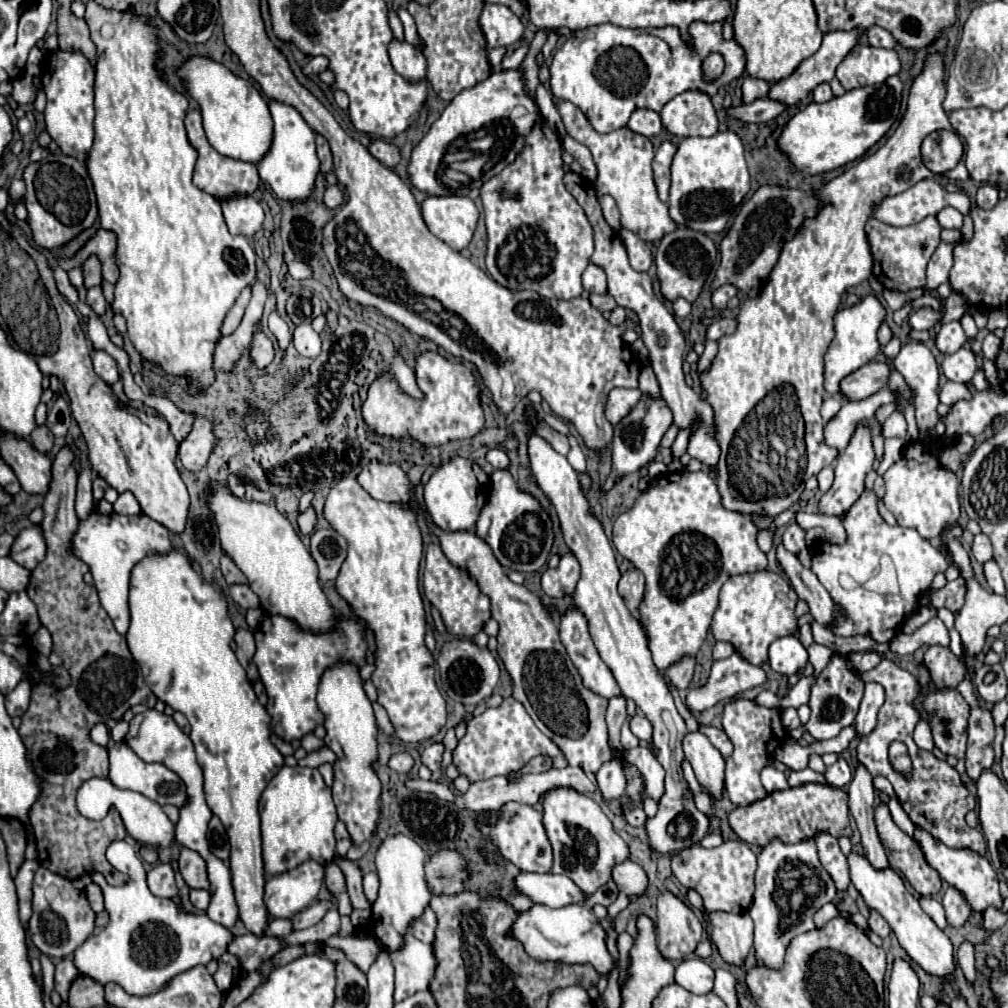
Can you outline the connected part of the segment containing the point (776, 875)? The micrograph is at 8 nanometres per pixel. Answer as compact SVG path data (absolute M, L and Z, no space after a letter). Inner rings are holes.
M771 839L757 855L757 865L757 889L749 907L749 915L755 923L755 959L757 965L779 971L791 941L801 933L817 929L813 915L835 899L837 887L819 861L815 839L803 839L791 845Z

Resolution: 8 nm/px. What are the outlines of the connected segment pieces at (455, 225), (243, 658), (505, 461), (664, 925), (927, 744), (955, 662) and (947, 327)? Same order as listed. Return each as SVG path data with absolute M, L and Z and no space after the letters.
M427 197L421 205L429 231L445 241L451 249L461 251L469 245L477 227L477 207L469 197Z
M237 629L235 633L235 655L239 659L239 663L243 665L243 669L247 671L247 677L251 683L255 683L259 679L257 667L253 665L253 655L255 655L255 639L253 633L249 629Z
M491 449L491 451L487 453L487 461L489 461L495 469L507 469L507 465L509 465L509 457L507 457L507 453L505 453L503 449Z
M663 891L657 901L657 947L665 959L679 961L691 955L703 935L695 913L675 895Z
M921 719L921 721L917 723L913 739L915 739L915 743L917 743L921 749L925 749L925 751L933 751L935 745L933 745L933 739L931 739L931 729L929 729L927 719Z
M929 647L925 651L925 667L929 669L931 679L939 687L957 687L965 675L961 661L945 647Z
M951 321L951 323L941 325L935 343L937 343L937 349L941 353L949 355L949 353L955 353L957 349L961 349L967 343L967 335L965 335L959 321Z

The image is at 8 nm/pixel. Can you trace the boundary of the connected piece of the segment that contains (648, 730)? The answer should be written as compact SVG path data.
M639 713L639 715L635 715L635 717L631 719L631 731L633 731L633 735L637 735L641 741L651 741L653 725L651 725L651 721L649 721L643 713Z

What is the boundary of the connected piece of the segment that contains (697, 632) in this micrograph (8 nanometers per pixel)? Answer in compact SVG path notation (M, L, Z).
M683 469L679 473L667 473L661 479L655 479L637 497L633 507L617 517L613 527L613 543L617 551L645 575L647 581L647 595L639 607L641 625L647 633L653 663L659 671L665 671L681 657L695 655L699 651L719 605L719 589L729 577L767 569L767 557L757 545L757 533L759 529L749 515L723 507L715 477L705 469L697 473Z

